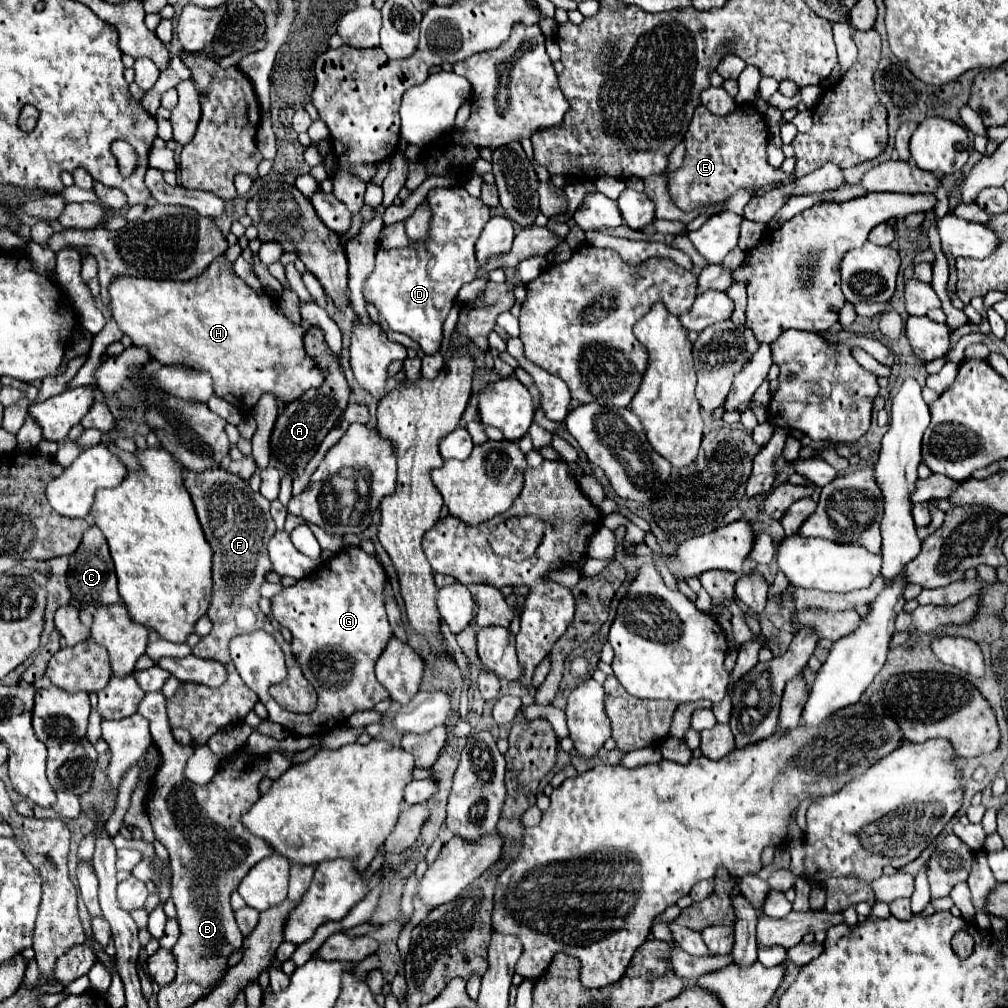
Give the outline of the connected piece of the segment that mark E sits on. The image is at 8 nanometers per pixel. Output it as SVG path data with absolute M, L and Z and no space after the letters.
M703 105L695 109L689 131L685 133L685 159L679 171L669 177L669 193L675 205L683 211L727 201L737 189L745 187L753 195L765 195L781 183L793 181L793 175L785 175L781 169L773 169L767 163L767 121L755 109L755 105L739 105L727 117L709 113Z

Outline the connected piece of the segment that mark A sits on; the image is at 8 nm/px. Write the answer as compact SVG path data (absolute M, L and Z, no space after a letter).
M311 327L305 333L305 351L311 359L315 359L319 369L325 371L325 383L319 389L309 389L301 399L289 403L279 413L273 435L271 435L271 451L277 455L277 459L283 465L295 467L295 469L301 469L311 461L311 457L315 455L323 437L335 427L335 421L339 421L339 417L343 415L343 409L347 407L347 401L351 395L351 389L345 381L345 375L343 375L339 363L335 361L333 353L329 351L321 329Z

